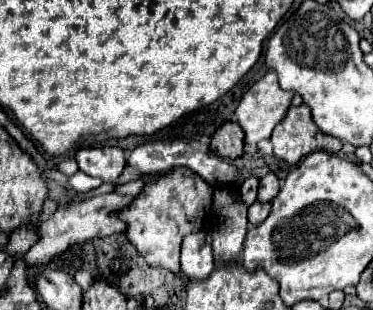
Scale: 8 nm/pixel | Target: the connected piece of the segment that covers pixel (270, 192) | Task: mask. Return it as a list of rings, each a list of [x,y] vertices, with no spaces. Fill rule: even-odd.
[[[268,173],[266,177],[260,179],[260,187],[258,187],[258,201],[272,201],[278,195],[280,183],[278,177],[274,173]]]

